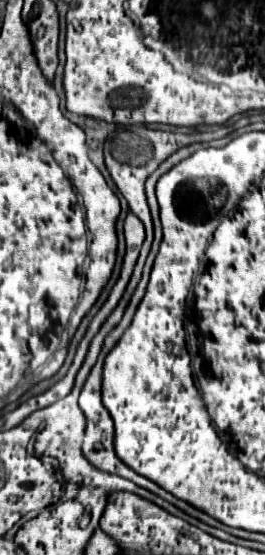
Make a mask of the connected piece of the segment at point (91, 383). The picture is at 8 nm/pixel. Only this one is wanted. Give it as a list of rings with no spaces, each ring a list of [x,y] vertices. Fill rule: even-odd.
[[[99,358],[99,362],[93,366],[93,370],[91,370],[91,374],[89,374],[89,378],[87,378],[83,390],[81,390],[79,406],[81,406],[81,410],[83,410],[85,418],[87,418],[85,440],[83,440],[83,456],[85,456],[95,468],[99,468],[99,470],[103,470],[103,472],[109,472],[109,474],[123,476],[123,478],[135,482],[137,486],[151,490],[153,494],[165,492],[165,490],[159,488],[155,482],[151,482],[151,480],[147,480],[145,476],[139,476],[137,472],[133,472],[125,462],[121,462],[121,460],[117,458],[117,454],[115,454],[115,450],[113,450],[113,420],[109,418],[107,408],[101,404],[101,358]]]

